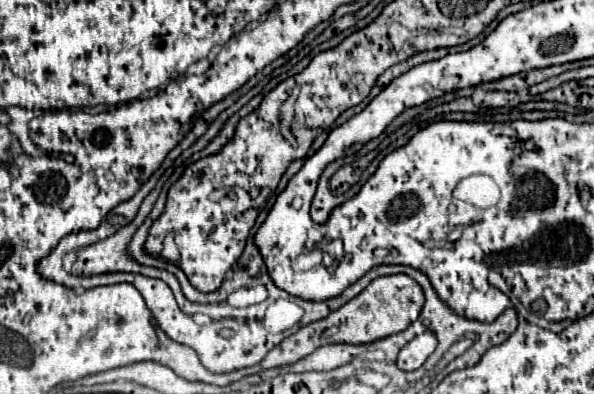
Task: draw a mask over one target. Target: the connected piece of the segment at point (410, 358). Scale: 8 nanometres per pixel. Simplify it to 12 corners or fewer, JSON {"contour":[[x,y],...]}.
{"contour":[[426,331],[407,343],[397,367],[413,371],[425,363],[437,346]]}

